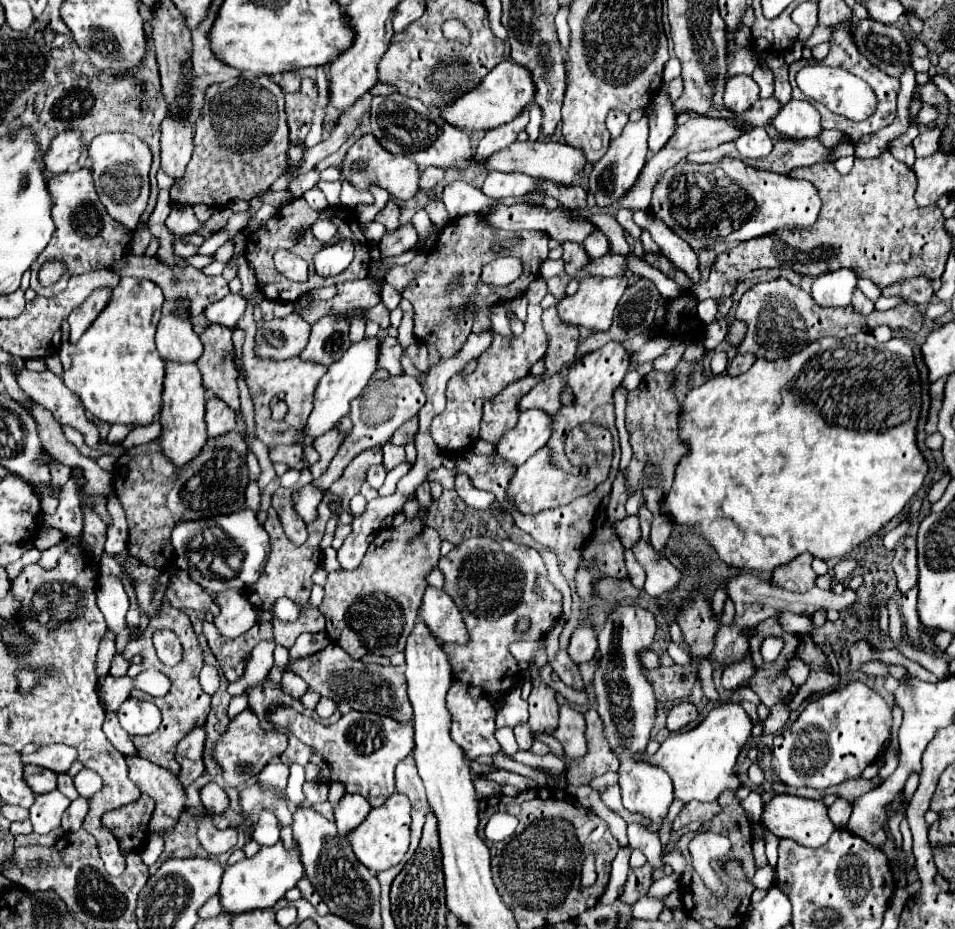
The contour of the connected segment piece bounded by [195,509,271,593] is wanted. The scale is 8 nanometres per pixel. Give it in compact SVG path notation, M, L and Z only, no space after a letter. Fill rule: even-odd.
M241 509L241 511L229 513L229 515L213 517L211 523L219 525L219 527L231 537L231 541L243 551L243 555L245 555L243 567L241 567L241 571L239 571L233 579L229 579L229 581L217 581L217 579L205 579L205 577L195 579L195 581L197 581L199 585L203 585L203 587L205 587L207 591L211 591L211 593L219 593L219 591L225 591L225 589L231 589L231 587L233 587L233 589L245 589L247 585L255 583L255 581L259 579L259 575L263 573L263 567L265 567L265 563L267 563L267 555L269 555L269 551L271 551L269 535L267 535L267 531L263 529L263 525L257 521L255 513L249 511L249 509Z

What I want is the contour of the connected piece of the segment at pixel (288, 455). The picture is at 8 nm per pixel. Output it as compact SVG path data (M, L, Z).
M279 445L269 451L273 463L285 463L291 469L309 469L309 463L303 459L303 445Z

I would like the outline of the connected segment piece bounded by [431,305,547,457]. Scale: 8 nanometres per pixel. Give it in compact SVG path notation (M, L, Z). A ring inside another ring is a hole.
M528 305L525 328L521 337L503 337L499 333L493 333L493 341L485 353L477 357L477 367L469 375L455 375L447 383L447 407L445 411L435 417L431 423L431 435L439 451L447 455L461 455L463 451L469 451L469 445L479 441L479 421L481 421L481 409L487 399L497 397L509 383L519 381L529 375L529 369L533 363L545 357L547 353L547 335L543 331L541 323L541 305Z

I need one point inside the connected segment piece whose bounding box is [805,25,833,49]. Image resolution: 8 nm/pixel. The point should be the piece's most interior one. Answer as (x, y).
(820, 34)

